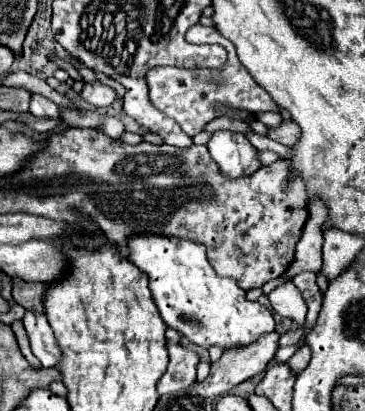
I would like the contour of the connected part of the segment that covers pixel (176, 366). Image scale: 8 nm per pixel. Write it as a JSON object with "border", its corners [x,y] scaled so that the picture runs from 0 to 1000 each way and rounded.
{"border":[[[460,830],[460,859],[466,859],[466,883],[433,932],[438,961],[477,956],[526,937],[537,927],[537,888],[548,878],[532,849],[515,849],[477,830]]]}

